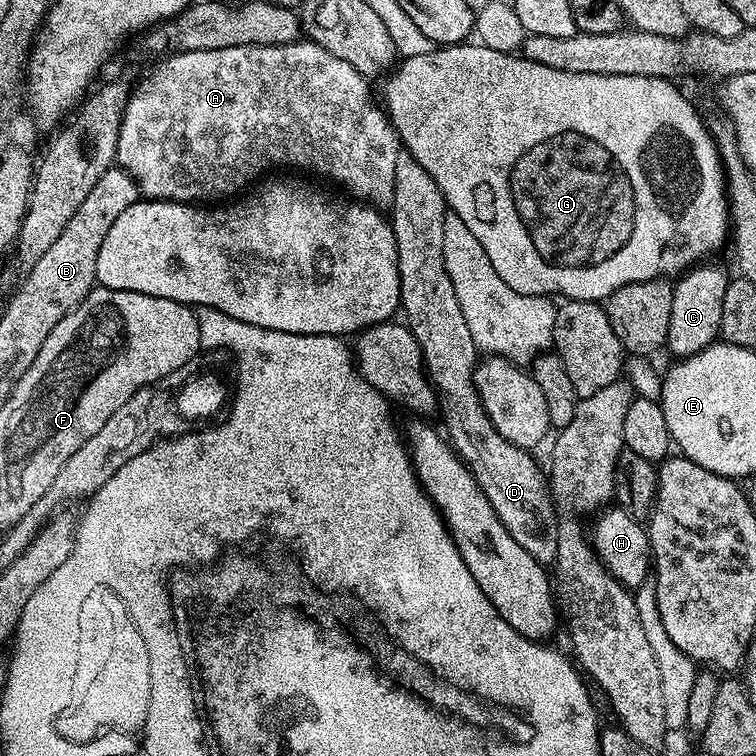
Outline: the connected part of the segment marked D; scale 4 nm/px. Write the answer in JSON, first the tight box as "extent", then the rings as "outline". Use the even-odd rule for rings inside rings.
{"extent":[390,150,560,566],"outline":[[[406,150],[394,158],[394,198],[390,209],[390,223],[394,242],[396,243],[396,257],[398,258],[398,278],[400,279],[400,307],[404,312],[403,319],[408,329],[418,338],[418,346],[422,350],[425,369],[430,377],[430,383],[436,390],[438,397],[438,416],[444,419],[443,431],[446,439],[456,451],[457,456],[464,461],[464,465],[472,472],[472,477],[486,494],[490,506],[494,506],[494,514],[506,526],[510,538],[530,554],[542,565],[552,566],[556,563],[558,552],[558,530],[560,520],[558,509],[552,499],[549,481],[540,473],[536,460],[531,451],[519,448],[502,438],[495,426],[490,422],[486,410],[480,401],[476,390],[476,383],[472,374],[478,363],[478,349],[474,338],[470,334],[470,326],[466,326],[466,317],[458,306],[458,294],[454,294],[454,282],[450,282],[450,274],[446,274],[444,261],[444,227],[450,209],[444,202],[442,190],[438,190],[438,182],[418,166],[418,162]]]}

